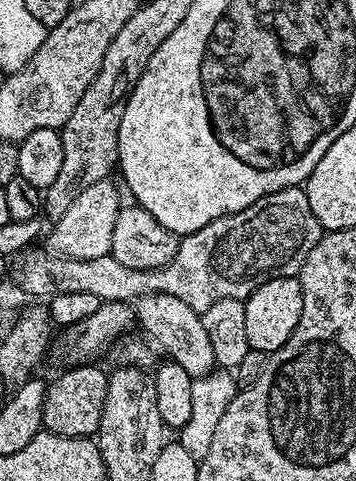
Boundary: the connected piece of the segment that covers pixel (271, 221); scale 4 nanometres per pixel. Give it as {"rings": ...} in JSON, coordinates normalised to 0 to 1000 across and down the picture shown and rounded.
{"rings":[[[851,387],[806,389],[789,397],[758,401],[713,426],[702,426],[657,443],[626,447],[590,468],[556,476],[545,484],[514,491],[503,499],[494,532],[469,553],[441,563],[365,559],[320,536],[309,526],[275,536],[213,538],[194,532],[138,536],[138,565],[157,605],[261,609],[284,628],[368,628],[385,607],[466,609],[500,617],[551,649],[567,651],[601,634],[601,626],[626,622],[694,622],[725,593],[758,584],[770,576],[840,574],[848,551],[899,499],[904,474],[871,435],[871,418],[860,410]]]}

